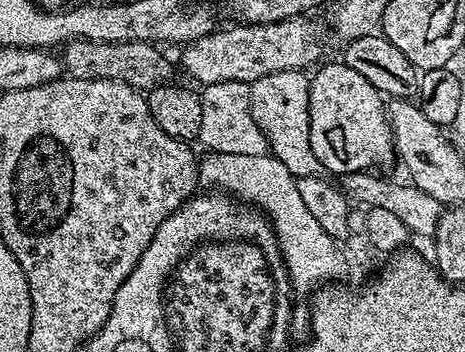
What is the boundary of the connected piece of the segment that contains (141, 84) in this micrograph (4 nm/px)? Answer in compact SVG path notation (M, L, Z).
M72 39L61 48L60 58L69 78L120 81L148 93L153 87L160 87L175 78L173 65L158 51L161 50L155 44L140 41L121 43L103 39Z

